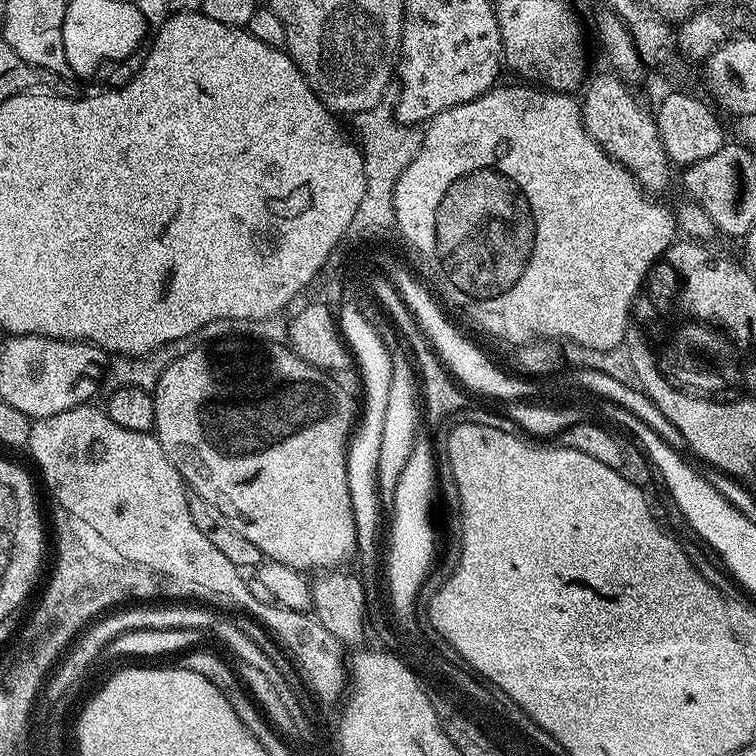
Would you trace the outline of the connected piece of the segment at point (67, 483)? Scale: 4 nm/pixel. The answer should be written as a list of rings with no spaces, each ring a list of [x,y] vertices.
[[[91,403],[80,404],[77,408],[62,410],[62,414],[50,414],[50,418],[32,420],[32,429],[28,439],[27,455],[32,455],[34,463],[40,467],[40,476],[46,487],[52,491],[52,500],[63,511],[74,514],[87,522],[122,558],[135,564],[146,566],[162,576],[178,578],[182,582],[195,582],[201,593],[213,592],[253,617],[256,608],[260,608],[258,598],[250,594],[245,573],[230,558],[219,552],[212,545],[206,534],[194,526],[190,518],[188,505],[189,489],[184,479],[178,474],[174,462],[166,458],[166,450],[157,442],[152,432],[135,432],[118,426],[108,416],[103,407],[92,408]]]

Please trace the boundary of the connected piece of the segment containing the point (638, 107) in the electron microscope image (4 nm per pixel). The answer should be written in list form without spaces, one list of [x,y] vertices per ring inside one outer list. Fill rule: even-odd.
[[[604,70],[601,76],[587,81],[583,89],[580,112],[584,116],[584,129],[602,146],[602,150],[612,160],[616,160],[626,170],[632,172],[644,191],[660,194],[668,188],[668,168],[670,161],[662,144],[656,125],[656,117],[651,107],[647,108],[636,97],[637,89],[626,80],[621,80],[615,71]]]

